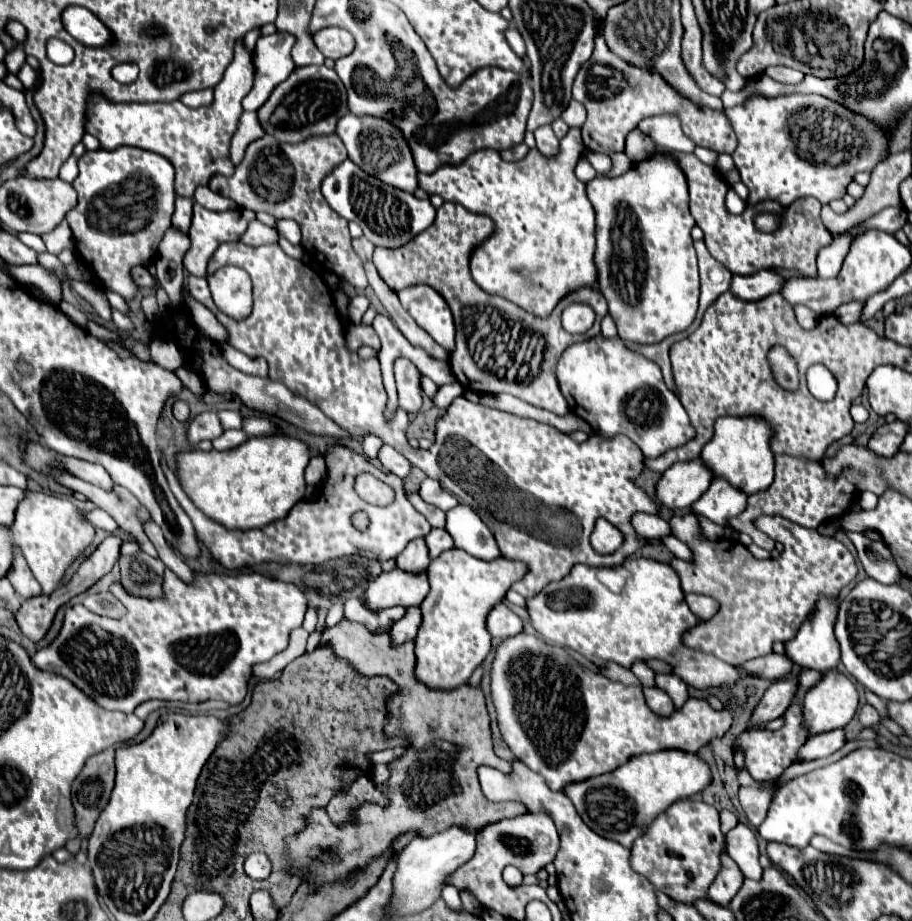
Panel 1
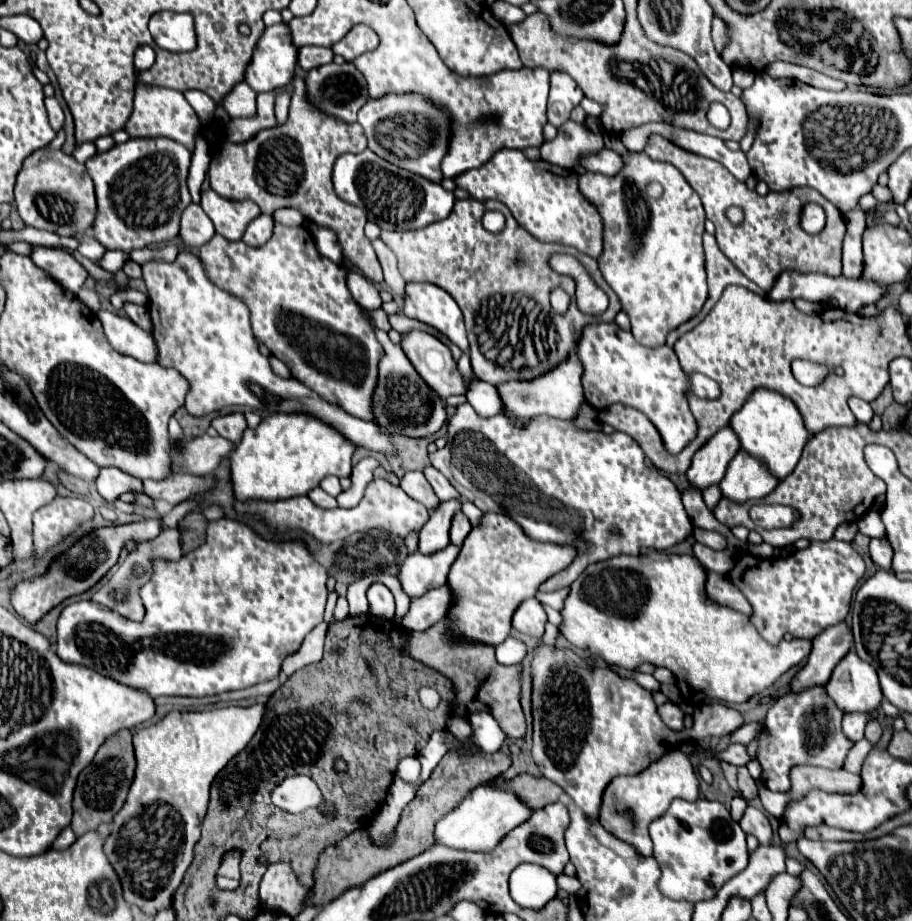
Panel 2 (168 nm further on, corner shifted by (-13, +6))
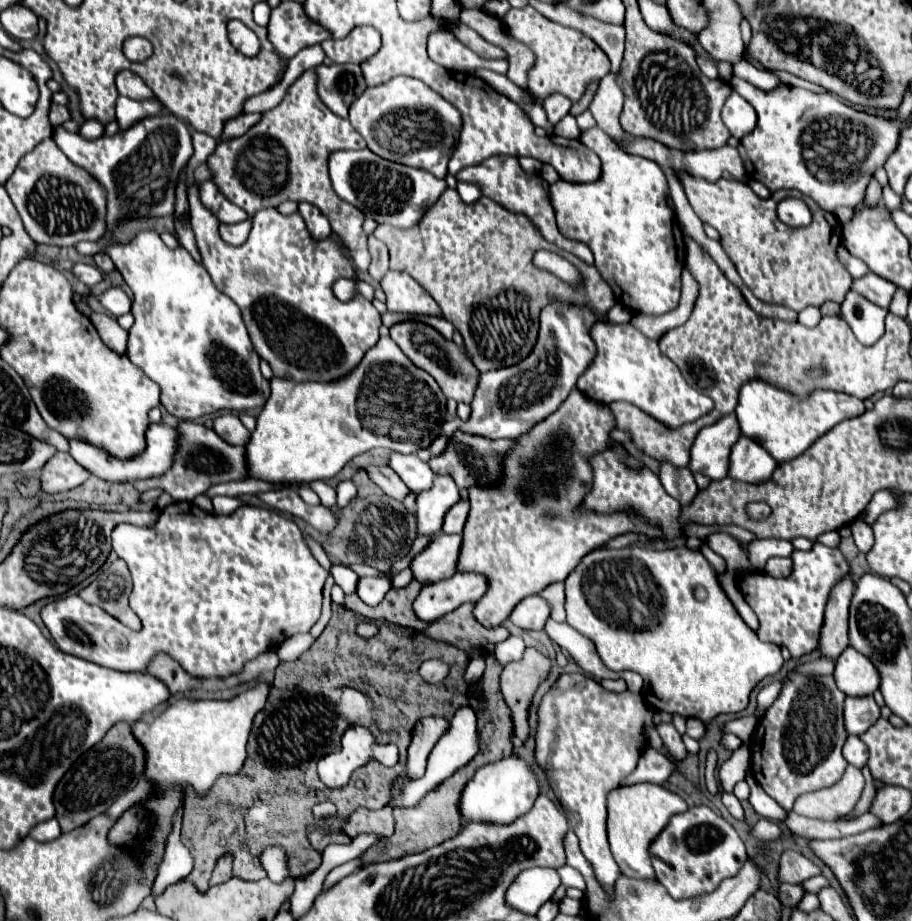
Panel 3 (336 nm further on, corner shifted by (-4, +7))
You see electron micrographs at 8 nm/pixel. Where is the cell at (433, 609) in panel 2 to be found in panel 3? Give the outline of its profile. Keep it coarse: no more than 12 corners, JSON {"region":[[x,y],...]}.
{"region":[[481,574],[427,584],[415,598],[419,620],[437,620],[487,590]]}

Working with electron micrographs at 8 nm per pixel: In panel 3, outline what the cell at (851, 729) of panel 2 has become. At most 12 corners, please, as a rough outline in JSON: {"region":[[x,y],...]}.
{"region":[[873,696],[845,698],[845,728],[865,732],[877,718]]}

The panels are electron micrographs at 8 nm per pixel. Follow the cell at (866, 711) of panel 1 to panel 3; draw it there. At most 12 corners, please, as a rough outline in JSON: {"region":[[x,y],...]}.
{"region":[[859,736],[843,746],[847,762],[857,768],[867,764],[867,746]]}

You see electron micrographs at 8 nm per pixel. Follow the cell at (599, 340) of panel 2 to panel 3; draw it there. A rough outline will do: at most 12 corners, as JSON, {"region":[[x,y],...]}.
{"region":[[595,322],[577,380],[599,404],[635,404],[675,430],[711,412],[657,340]]}

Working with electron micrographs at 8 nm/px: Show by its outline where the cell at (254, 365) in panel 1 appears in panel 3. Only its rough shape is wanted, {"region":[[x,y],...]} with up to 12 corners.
{"region":[[389,338],[337,382],[271,378],[247,476],[333,478],[413,454],[445,396]]}

